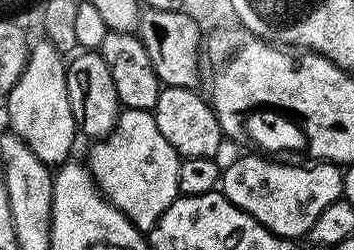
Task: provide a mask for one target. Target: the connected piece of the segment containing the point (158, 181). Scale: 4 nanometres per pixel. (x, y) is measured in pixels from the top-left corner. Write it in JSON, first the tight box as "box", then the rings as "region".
{"box":[87,126,181,232],"region":[[[114,126],[110,130],[110,133],[106,135],[102,140],[96,141],[95,146],[91,150],[91,155],[87,158],[87,166],[91,169],[94,185],[98,186],[100,194],[115,206],[121,213],[123,213],[131,223],[137,227],[138,230],[149,232],[159,223],[161,216],[169,208],[169,204],[173,204],[176,198],[180,197],[179,192],[179,163],[181,161],[178,152],[174,150],[169,144],[169,140],[165,140],[165,136],[161,136],[161,131],[157,126]]]}

